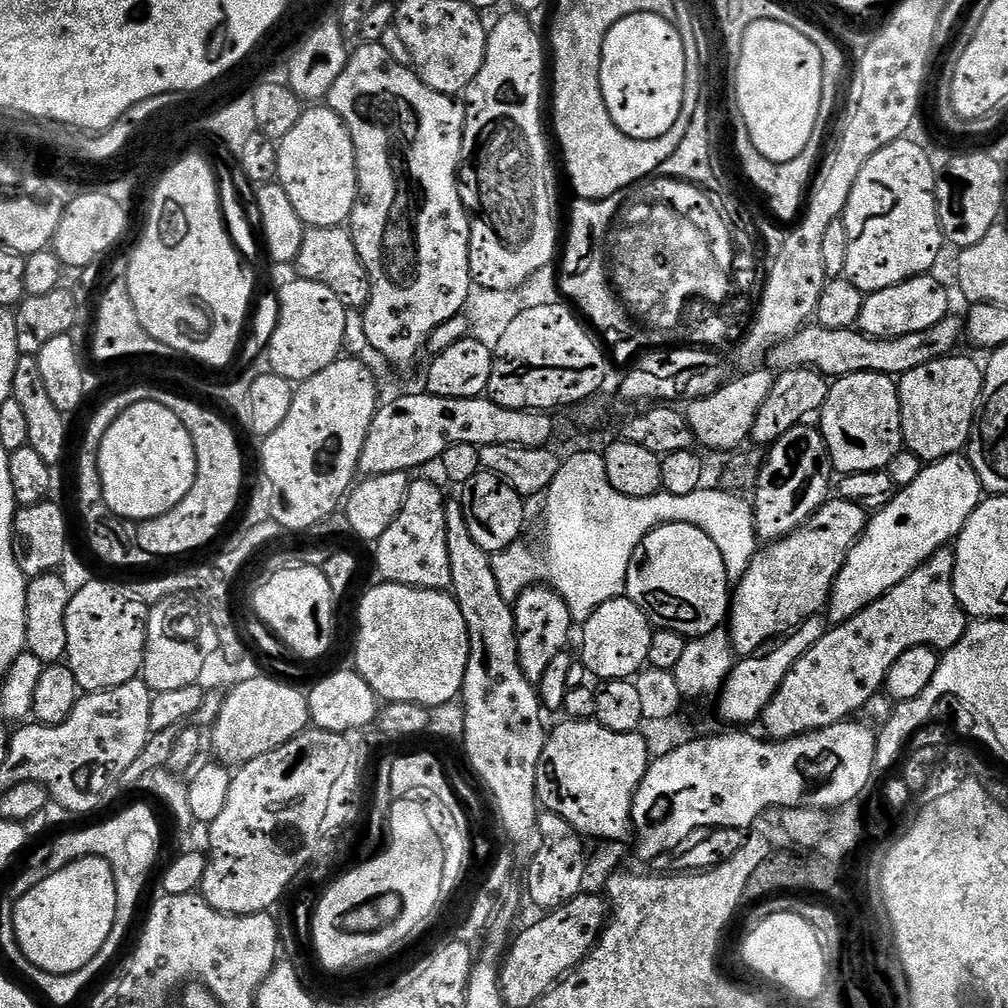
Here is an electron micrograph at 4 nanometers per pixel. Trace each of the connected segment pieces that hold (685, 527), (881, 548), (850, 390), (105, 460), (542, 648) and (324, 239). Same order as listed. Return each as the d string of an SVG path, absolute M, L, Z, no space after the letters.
M686 522L663 524L642 538L634 558L630 558L626 595L659 627L689 638L710 634L730 615L726 562L709 536Z
M967 455L944 456L941 460L931 461L922 470L922 474L918 474L915 482L910 482L910 486L897 491L896 497L885 508L877 508L871 513L864 533L856 539L856 545L850 550L832 587L832 597L828 600L826 609L831 623L842 624L845 620L854 618L854 614L866 610L866 606L885 596L890 589L898 586L898 582L918 570L918 566L922 566L922 562L929 560L937 550L955 541L981 499L982 485Z
M855 372L839 377L829 387L824 407L818 413L818 427L824 433L824 441L837 473L878 472L887 469L890 458L902 450L900 435L900 390L893 377L883 372Z
M143 400L137 404L127 405L100 437L100 446L95 455L102 474L102 494L106 498L106 506L110 506L110 510L114 510L114 514L121 516L125 522L153 520L174 510L174 506L178 506L178 502L182 502L182 498L190 494L190 486L194 486L196 477L194 442L186 426L182 426L178 414L162 406L159 400Z
M541 583L533 584L531 588L515 597L514 611L520 669L525 678L538 682L546 674L550 662L554 662L554 658L558 658L558 654L569 647L568 635L574 627L572 615L564 599L552 588Z
M322 226L308 228L302 238L302 250L298 250L298 258L294 265L295 275L302 280L322 282L322 286L330 286L334 294L349 310L363 310L368 305L372 294L373 277L368 276L369 265L358 258L358 249L354 246L352 233L344 226Z

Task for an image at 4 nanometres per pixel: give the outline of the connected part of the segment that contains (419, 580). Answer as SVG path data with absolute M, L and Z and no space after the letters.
M413 479L408 486L406 502L402 502L402 510L398 510L398 518L390 522L386 534L375 541L376 572L381 581L389 584L401 584L411 588L451 589L450 550L446 550L446 495L432 480Z

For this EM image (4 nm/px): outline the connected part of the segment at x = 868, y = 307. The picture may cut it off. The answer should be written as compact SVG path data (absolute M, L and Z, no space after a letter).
M932 274L915 276L898 286L865 295L859 331L868 336L887 338L914 334L914 330L930 330L930 326L942 322L942 318L950 312L948 292L934 277Z

